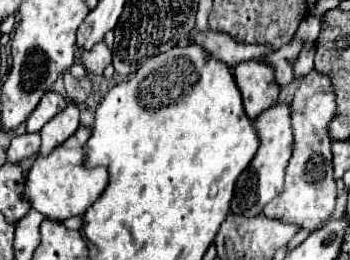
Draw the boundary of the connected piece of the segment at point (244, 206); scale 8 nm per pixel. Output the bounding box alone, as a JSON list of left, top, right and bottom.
[230,105,292,217]

